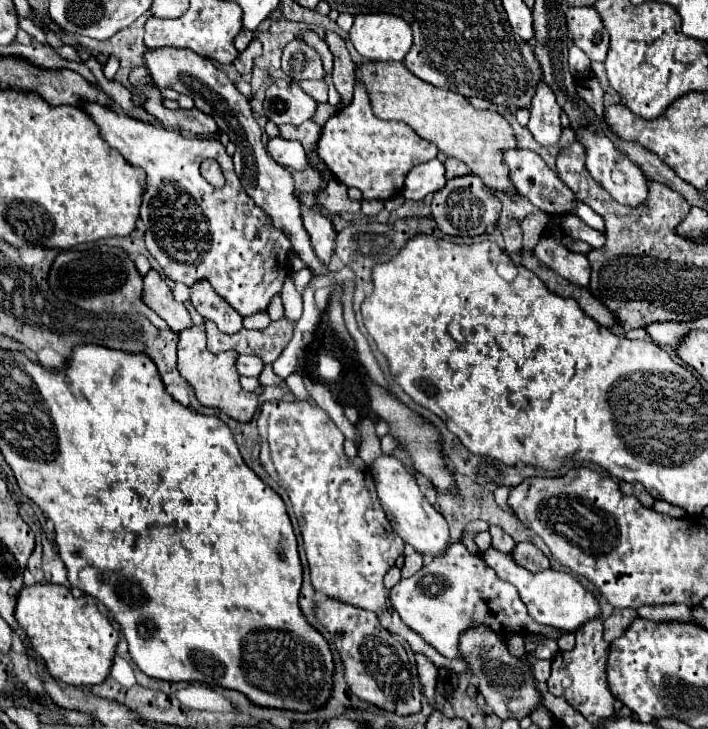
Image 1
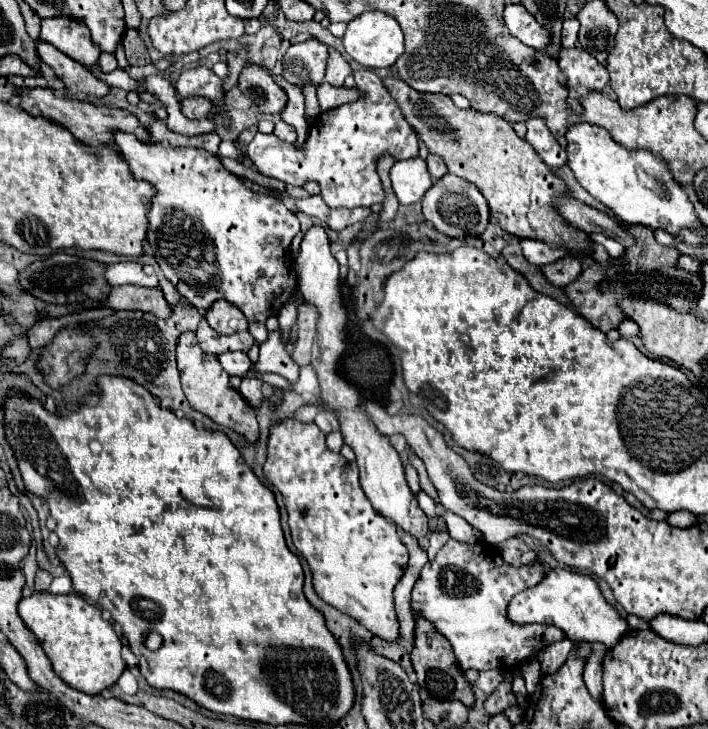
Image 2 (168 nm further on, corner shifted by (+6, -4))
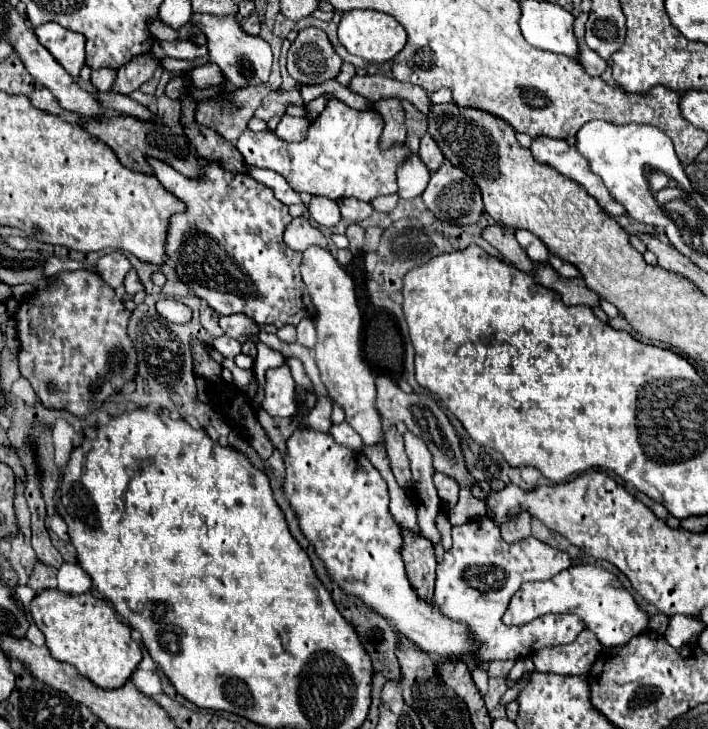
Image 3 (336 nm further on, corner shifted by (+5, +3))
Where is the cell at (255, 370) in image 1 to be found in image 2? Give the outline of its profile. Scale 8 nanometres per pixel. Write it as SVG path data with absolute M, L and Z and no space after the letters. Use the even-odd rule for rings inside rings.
M225 352L219 356L219 362L229 376L239 376L239 378L243 378L253 366L245 352Z

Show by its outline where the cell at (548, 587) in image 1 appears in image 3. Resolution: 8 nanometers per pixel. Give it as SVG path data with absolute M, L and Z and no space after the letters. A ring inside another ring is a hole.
M572 565L570 569L560 571L548 581L534 581L522 585L522 589L512 597L512 603L504 615L506 625L524 625L532 619L548 613L572 613L578 615L590 631L596 633L598 641L604 647L626 645L630 637L650 629L648 615L642 611L632 593L624 589L618 577L598 565Z

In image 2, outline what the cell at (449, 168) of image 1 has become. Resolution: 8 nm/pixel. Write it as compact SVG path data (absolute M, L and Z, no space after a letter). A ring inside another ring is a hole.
M429 154L429 156L427 156L427 164L429 164L429 172L431 172L431 176L433 176L435 180L449 172L449 170L445 168L445 162L443 162L437 154Z

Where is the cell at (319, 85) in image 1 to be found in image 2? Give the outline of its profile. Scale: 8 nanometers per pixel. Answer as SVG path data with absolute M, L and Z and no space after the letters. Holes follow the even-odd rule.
M323 82L318 88L317 96L321 108L331 110L331 108L337 108L341 104L357 100L357 90L355 88L343 88L343 86L335 88L335 86Z

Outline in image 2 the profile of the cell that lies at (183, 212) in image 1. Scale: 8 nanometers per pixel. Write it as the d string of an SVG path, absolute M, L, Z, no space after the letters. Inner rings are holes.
M115 132L113 136L133 176L155 188L145 252L157 260L165 278L179 290L179 294L199 310L207 310L215 300L225 298L235 304L249 322L265 322L269 316L277 314L297 286L289 248L291 240L299 234L297 216L281 202L247 190L235 174L229 174L223 164L203 148L175 148L161 142L141 142L137 136L125 132Z

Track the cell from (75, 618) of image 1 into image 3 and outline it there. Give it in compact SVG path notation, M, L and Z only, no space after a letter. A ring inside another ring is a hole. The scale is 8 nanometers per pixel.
M46 589L32 599L30 615L38 629L46 635L46 647L50 649L52 657L74 665L78 673L102 689L116 689L126 685L142 661L142 651L132 639L130 627L124 625L116 617L116 611L98 595L72 595L58 589Z

